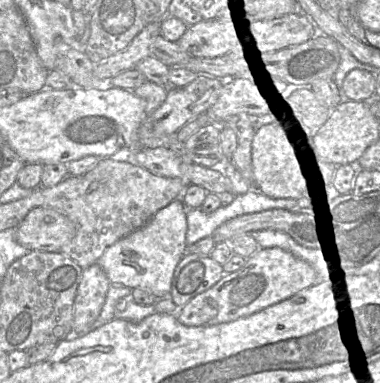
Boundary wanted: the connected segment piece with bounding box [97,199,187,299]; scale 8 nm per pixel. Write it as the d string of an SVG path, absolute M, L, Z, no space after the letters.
M176 199L159 210L141 228L108 247L97 263L110 283L130 289L140 288L158 299L167 297L175 268L186 253L186 211L181 199Z

